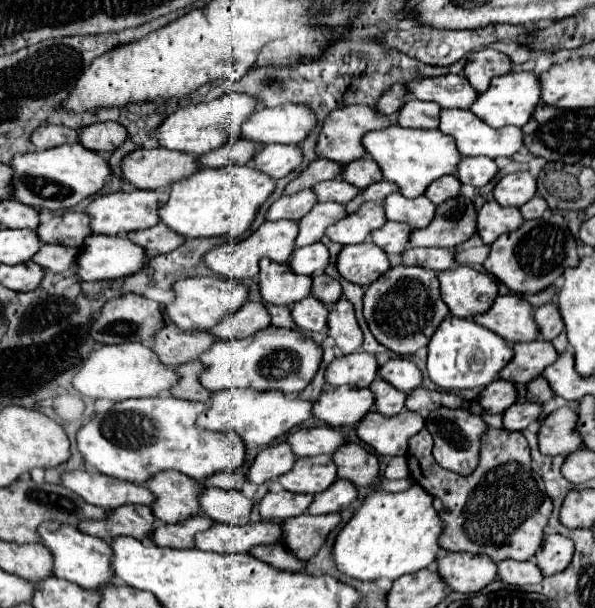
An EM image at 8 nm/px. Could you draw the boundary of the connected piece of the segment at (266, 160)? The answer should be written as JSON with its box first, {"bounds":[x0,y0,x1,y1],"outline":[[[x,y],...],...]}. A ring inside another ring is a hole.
{"bounds":[249,145,303,179],"outline":[[[265,145],[253,155],[249,167],[269,173],[273,179],[281,179],[301,165],[301,157],[303,155],[297,145]]]}

